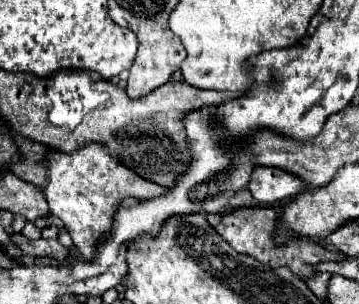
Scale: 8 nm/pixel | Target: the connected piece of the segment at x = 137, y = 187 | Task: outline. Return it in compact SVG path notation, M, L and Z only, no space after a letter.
M90 142L72 154L60 150L48 150L46 154L48 186L40 188L40 192L48 202L50 214L58 216L64 222L64 228L68 230L74 246L84 258L92 258L98 236L110 230L112 216L120 200L124 200L126 196L136 196L144 200L166 192L166 188L162 188L160 184L140 178L138 174L134 174L134 170L112 158L108 148L100 142Z

